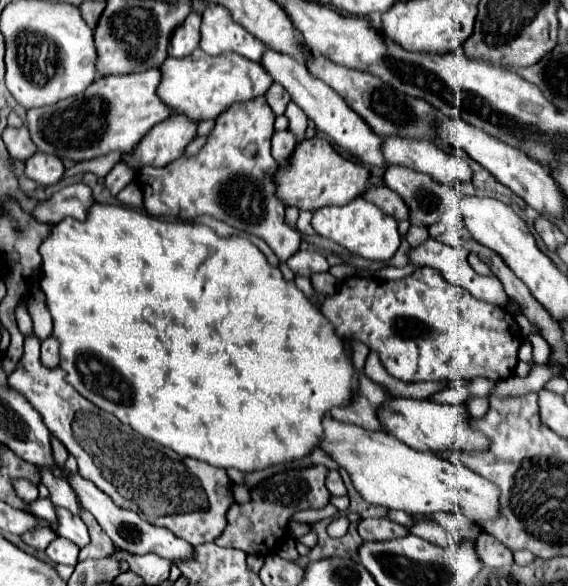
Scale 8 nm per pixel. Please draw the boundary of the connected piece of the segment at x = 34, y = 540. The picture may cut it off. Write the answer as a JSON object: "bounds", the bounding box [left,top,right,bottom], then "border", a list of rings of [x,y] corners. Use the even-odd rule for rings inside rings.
{"bounds":[22,526,56,550],"border":[[[38,526],[32,532],[22,534],[22,540],[26,544],[30,544],[32,548],[38,548],[38,550],[44,550],[52,542],[52,538],[56,538],[56,534],[50,528],[44,528],[44,526]]]}

